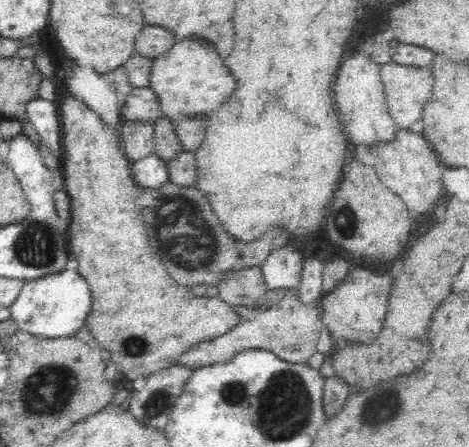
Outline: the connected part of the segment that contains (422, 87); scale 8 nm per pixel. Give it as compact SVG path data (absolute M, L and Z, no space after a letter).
M395 62L380 66L383 92L389 114L401 129L413 127L421 119L425 103L433 87L433 73L429 67L399 65Z

